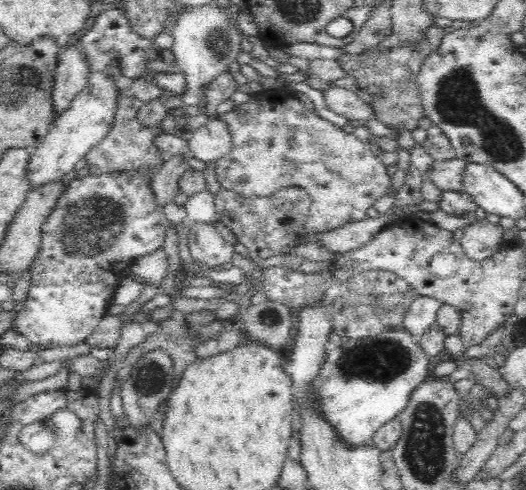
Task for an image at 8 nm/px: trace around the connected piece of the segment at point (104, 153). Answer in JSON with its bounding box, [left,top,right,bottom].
[84,96,165,176]

